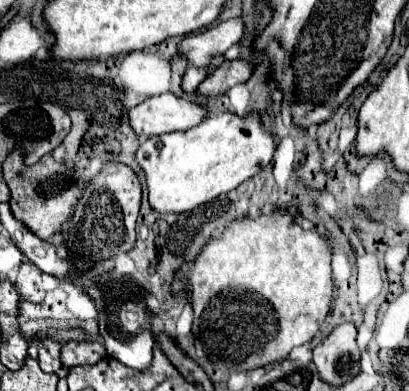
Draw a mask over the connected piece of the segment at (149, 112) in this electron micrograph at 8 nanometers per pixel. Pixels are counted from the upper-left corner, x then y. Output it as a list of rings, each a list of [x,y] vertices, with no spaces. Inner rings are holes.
[[[171,92],[151,96],[129,112],[131,128],[137,136],[157,136],[175,130],[189,130],[201,124],[207,108]]]

